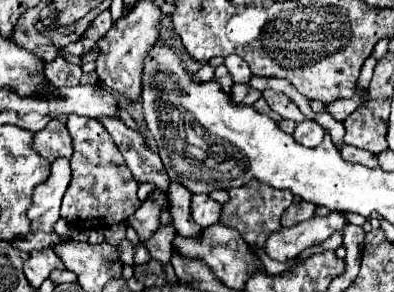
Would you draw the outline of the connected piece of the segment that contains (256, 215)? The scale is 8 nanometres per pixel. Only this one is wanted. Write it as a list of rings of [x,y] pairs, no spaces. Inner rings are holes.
[[[250,180],[246,186],[240,186],[240,188],[232,188],[230,192],[230,202],[224,204],[224,210],[222,210],[222,224],[224,226],[230,226],[230,228],[236,228],[242,232],[244,240],[252,246],[252,244],[258,244],[258,246],[264,246],[266,238],[276,232],[280,228],[280,214],[282,214],[282,208],[288,208],[292,204],[292,192],[288,190],[276,190],[276,188],[270,188],[258,180]]]

